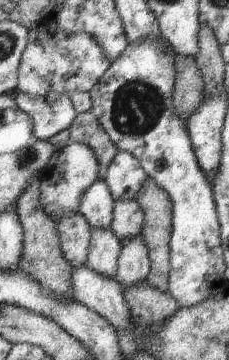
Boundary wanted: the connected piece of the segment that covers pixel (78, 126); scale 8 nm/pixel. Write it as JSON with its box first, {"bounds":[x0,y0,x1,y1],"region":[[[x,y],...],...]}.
{"bounds":[69,111,119,181],"region":[[[91,111],[77,114],[69,130],[70,141],[87,145],[92,149],[99,163],[99,179],[105,181],[107,167],[119,150],[110,141],[104,128],[96,121],[95,115]]]}

